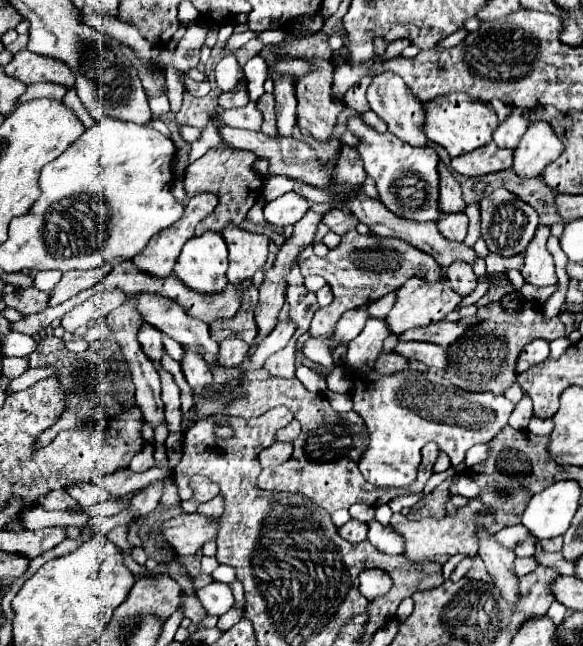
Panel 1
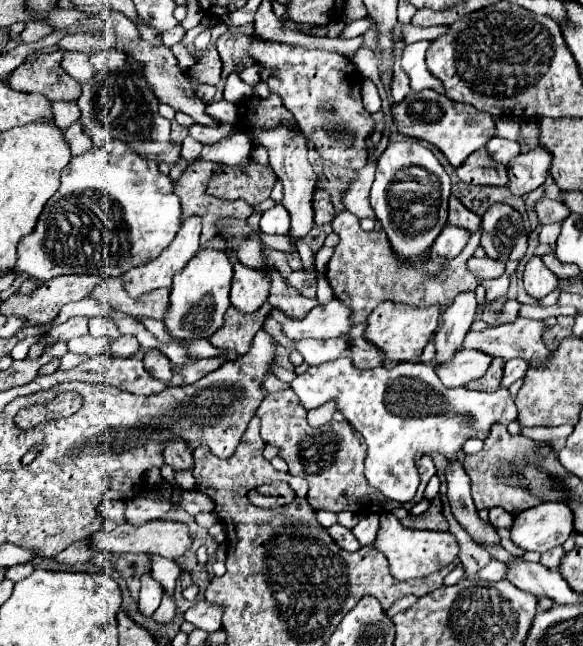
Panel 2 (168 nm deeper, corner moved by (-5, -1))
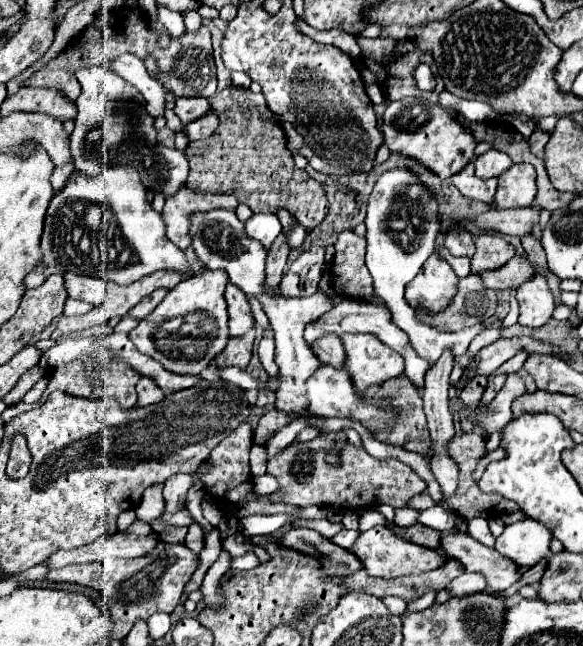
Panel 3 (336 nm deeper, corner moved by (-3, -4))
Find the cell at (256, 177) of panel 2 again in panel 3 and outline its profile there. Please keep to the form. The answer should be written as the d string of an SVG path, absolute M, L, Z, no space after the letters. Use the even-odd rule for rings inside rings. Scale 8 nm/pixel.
M224 88L208 98L212 112L218 114L220 126L218 130L206 138L190 142L186 148L186 156L190 162L190 176L186 186L194 192L210 192L210 194L234 194L240 204L246 204L252 212L276 212L276 208L286 208L306 230L316 228L328 212L328 202L324 194L324 186L306 174L306 170L296 168L292 160L292 152L288 150L288 138L280 126L280 122L270 114L268 104L262 94L254 94L248 88Z

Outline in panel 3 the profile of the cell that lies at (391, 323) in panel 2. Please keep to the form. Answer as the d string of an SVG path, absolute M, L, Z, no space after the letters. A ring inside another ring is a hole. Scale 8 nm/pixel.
M346 334L342 342L348 356L346 368L354 374L358 390L366 390L370 384L380 384L404 372L402 356L380 342L376 334Z

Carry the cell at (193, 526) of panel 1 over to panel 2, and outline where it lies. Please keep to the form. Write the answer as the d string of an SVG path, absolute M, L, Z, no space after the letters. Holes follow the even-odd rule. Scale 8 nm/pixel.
M150 521L144 525L118 525L114 531L102 531L90 537L90 547L104 553L154 553L162 555L166 559L178 559L186 549L190 549L192 539L188 535L188 529L184 523L172 523L172 521Z

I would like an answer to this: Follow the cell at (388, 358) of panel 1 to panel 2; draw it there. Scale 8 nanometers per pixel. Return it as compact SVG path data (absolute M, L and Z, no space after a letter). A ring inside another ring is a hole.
M350 337L348 339L348 345L350 345L350 357L352 357L352 363L360 369L374 369L374 367L380 367L384 363L384 353L374 347L372 343L368 343L364 337Z

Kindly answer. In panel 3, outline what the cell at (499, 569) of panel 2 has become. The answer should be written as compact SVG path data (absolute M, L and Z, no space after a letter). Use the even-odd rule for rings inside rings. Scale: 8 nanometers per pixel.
M466 572L458 578L454 578L454 582L450 582L448 590L452 592L452 596L466 596L466 594L474 594L474 592L482 592L486 588L486 578L484 574L478 572Z

